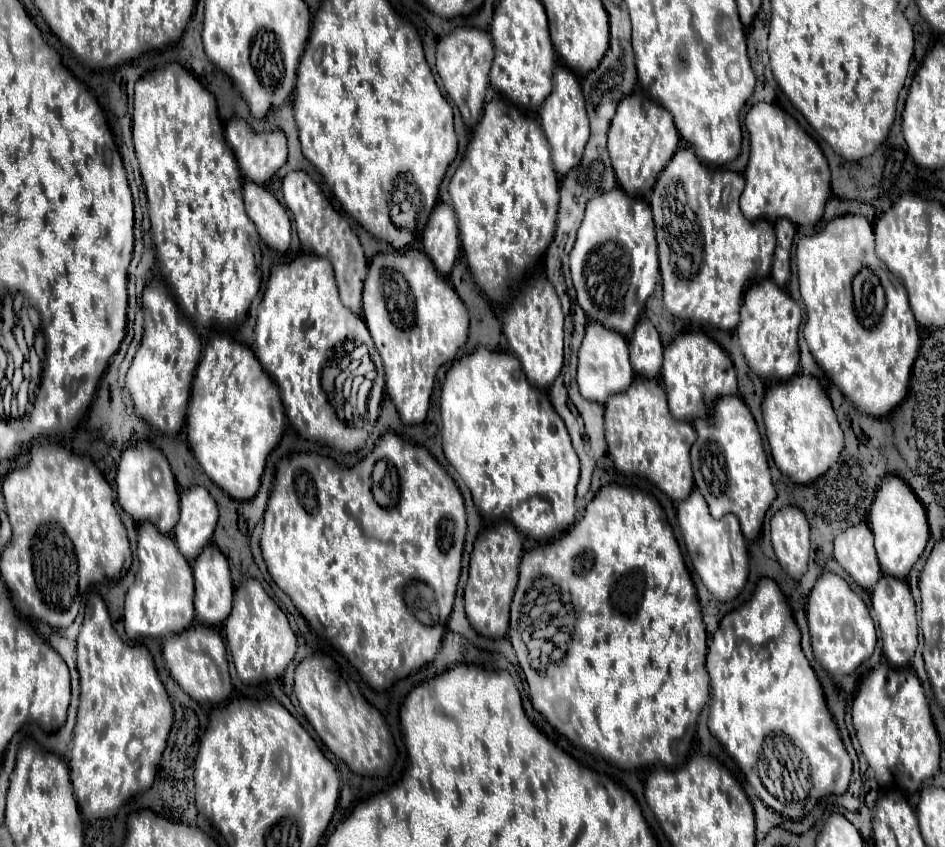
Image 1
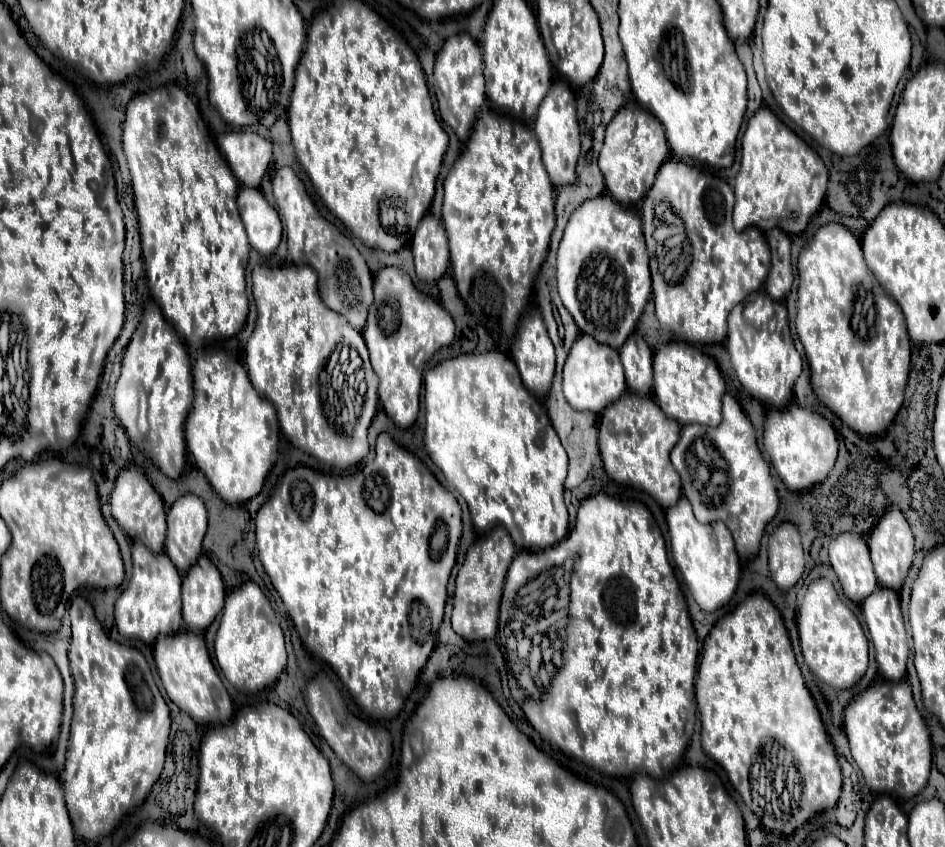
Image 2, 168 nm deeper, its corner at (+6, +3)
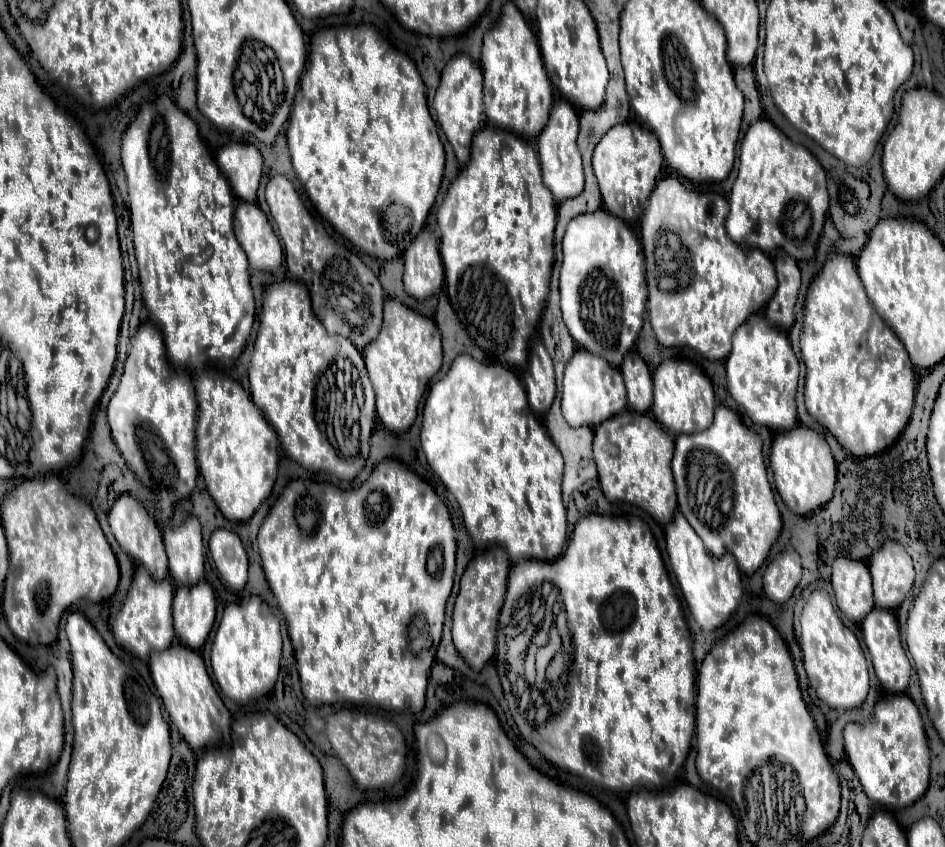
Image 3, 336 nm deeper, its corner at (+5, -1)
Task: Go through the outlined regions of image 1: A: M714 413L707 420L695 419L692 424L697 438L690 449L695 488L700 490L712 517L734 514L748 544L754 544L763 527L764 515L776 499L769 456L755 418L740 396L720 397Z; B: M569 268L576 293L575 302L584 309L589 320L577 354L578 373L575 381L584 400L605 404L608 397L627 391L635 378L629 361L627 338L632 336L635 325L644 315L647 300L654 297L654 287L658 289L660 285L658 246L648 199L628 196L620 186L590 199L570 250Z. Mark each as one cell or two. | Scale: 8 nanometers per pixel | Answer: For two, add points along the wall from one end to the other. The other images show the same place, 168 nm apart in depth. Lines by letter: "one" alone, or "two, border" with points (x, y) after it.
A: one
B: two, border (589, 322), (600, 322), (626, 338)

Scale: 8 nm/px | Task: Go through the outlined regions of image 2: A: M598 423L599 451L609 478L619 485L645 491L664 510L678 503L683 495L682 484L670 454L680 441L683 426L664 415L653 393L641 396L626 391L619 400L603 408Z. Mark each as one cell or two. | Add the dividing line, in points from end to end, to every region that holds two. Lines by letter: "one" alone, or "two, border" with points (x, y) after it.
A: one

